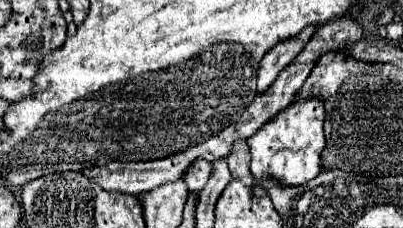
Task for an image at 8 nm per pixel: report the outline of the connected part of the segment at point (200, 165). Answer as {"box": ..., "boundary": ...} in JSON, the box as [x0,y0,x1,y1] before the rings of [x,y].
{"box":[182,161,214,193],"boundary":[[[198,161],[198,163],[194,163],[194,167],[190,167],[190,171],[186,171],[186,175],[182,179],[186,181],[186,185],[190,187],[192,193],[200,193],[204,189],[204,185],[208,183],[212,169],[214,169],[212,163]]]}

